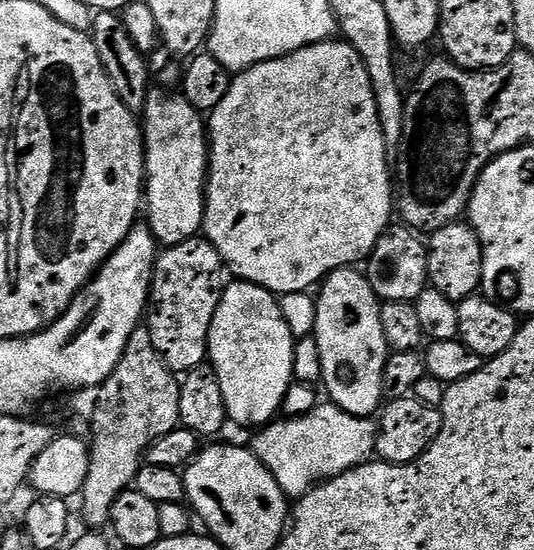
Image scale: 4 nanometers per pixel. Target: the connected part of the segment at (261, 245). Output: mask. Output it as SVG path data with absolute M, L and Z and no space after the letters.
M326 41L316 43L310 47L299 49L290 55L284 55L278 59L268 59L254 67L248 67L245 71L233 75L233 84L231 89L227 89L227 97L223 97L223 101L219 101L219 105L208 116L207 134L209 137L209 177L205 184L205 226L204 234L207 236L213 247L220 253L221 259L224 261L226 268L230 272L233 271L238 280L254 283L260 287L267 288L274 295L280 297L283 295L295 293L296 291L306 291L316 288L318 284L329 278L332 271L338 271L341 267L353 267L357 262L368 260L370 253L375 249L375 245L379 241L381 234L391 225L389 219L395 215L395 179L391 174L391 159L389 163L390 148L385 146L385 138L383 137L383 129L379 125L379 109L375 101L375 93L371 89L371 77L367 73L367 69L363 65L363 61L359 57L359 53L355 53L355 49L350 43L344 41Z

